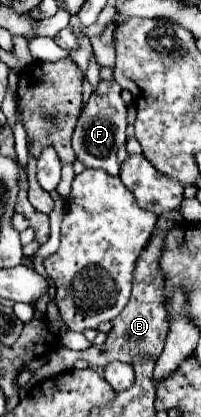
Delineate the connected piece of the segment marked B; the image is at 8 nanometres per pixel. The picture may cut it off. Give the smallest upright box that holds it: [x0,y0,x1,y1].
[33,209,183,381]

